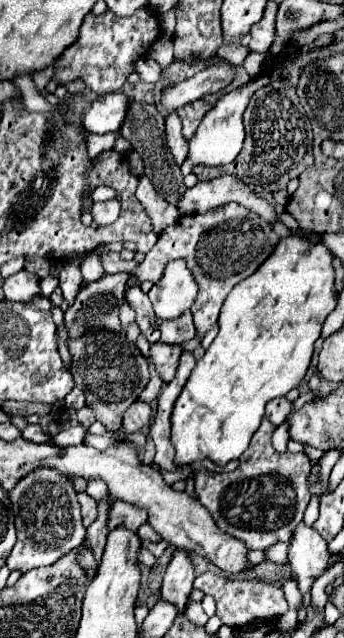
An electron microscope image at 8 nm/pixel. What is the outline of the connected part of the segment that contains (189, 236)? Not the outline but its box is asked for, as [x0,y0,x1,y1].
[132,202,280,336]

